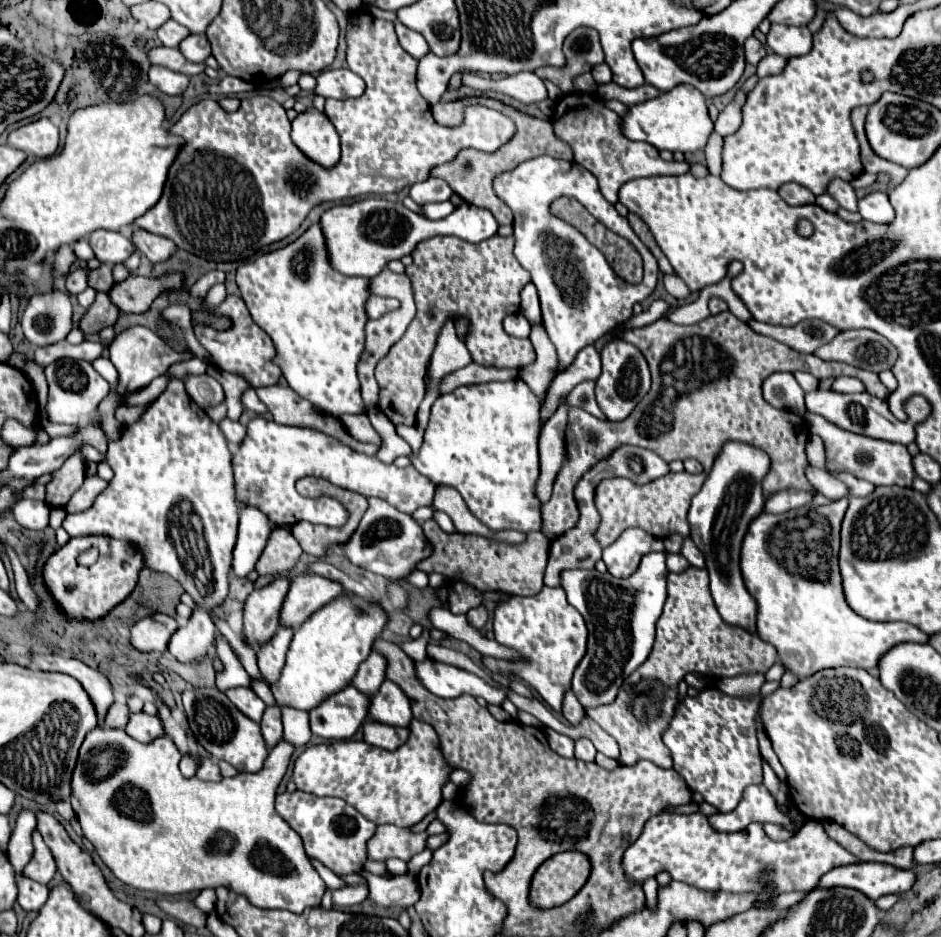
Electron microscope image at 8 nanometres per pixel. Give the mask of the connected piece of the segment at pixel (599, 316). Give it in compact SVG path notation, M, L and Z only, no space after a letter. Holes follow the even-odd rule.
M548 155L524 161L514 171L498 175L494 179L494 191L514 213L514 255L532 275L532 283L538 289L542 323L558 353L556 371L562 373L572 365L580 349L596 343L612 327L632 317L634 303L644 301L656 287L658 261L636 237L628 219L620 217L614 205L606 203L596 177L574 161L558 161ZM562 195L578 199L604 227L628 239L636 247L644 259L644 279L638 285L620 279L604 259L602 251L590 245L578 229L548 213L550 203Z

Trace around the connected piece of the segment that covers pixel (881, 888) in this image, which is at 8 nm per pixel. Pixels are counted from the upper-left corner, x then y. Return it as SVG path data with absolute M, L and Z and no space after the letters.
M856 863L846 867L836 867L820 877L818 889L848 887L864 893L870 899L878 899L890 893L904 893L912 887L916 875L906 869L896 869L884 863Z

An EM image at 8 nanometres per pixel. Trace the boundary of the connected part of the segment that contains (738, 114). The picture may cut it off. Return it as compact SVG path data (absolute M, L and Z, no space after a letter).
M738 89L734 101L724 107L724 111L720 113L718 121L714 123L716 133L720 133L724 137L724 135L732 135L732 133L738 131L738 127L742 123L742 105L746 103L746 95L748 93L744 89Z

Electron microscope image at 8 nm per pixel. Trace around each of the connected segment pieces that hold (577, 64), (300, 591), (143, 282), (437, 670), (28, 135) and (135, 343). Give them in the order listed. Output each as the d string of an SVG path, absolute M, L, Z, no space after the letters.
M578 27L574 29L566 41L564 41L564 55L566 55L566 67L554 69L554 67L540 67L534 73L540 79L552 81L558 85L564 93L572 93L572 79L580 73L592 71L594 65L604 61L604 51L600 47L598 31L592 27Z
M302 573L294 577L290 593L282 605L282 625L300 627L312 613L342 595L344 587L322 575Z
M170 271L160 277L134 277L130 275L122 283L116 283L110 291L112 301L124 313L140 315L148 311L150 303L164 291L176 291L184 287L184 275Z
M434 659L416 663L416 673L422 685L438 697L452 699L464 693L472 693L474 697L482 697L492 705L502 705L508 699L504 689L486 683L482 677L446 663L438 663Z
M42 117L34 123L28 123L24 127L10 131L8 145L22 149L28 155L36 155L40 159L52 157L58 151L58 145L60 145L58 127L50 119Z
M132 327L124 333L120 333L112 343L110 343L110 361L114 363L118 371L118 385L116 395L120 405L126 405L126 397L138 389L144 389L152 379L160 377L166 373L166 369L176 363L176 361L187 361L194 357L191 351L176 352L172 347L168 347L154 331L146 327Z

